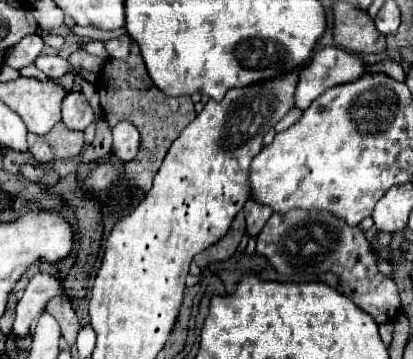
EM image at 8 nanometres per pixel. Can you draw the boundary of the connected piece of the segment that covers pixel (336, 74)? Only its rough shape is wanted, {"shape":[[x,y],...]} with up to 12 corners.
{"shape":[[319,48],[299,76],[295,106],[367,74],[359,54]]}

